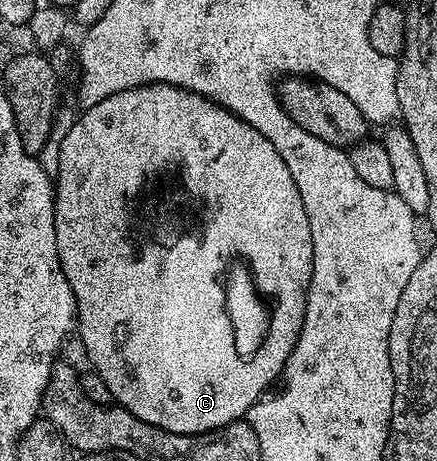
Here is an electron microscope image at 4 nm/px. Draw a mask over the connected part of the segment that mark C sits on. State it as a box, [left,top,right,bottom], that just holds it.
[53,83,312,435]

